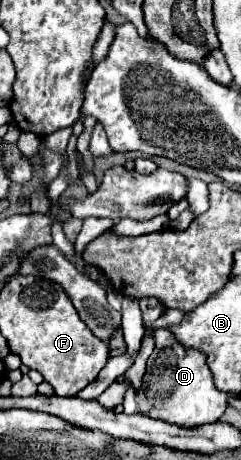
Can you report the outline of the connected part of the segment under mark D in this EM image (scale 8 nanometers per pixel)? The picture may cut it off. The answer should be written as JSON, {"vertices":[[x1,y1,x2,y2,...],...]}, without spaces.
{"vertices":[[167,328,153,330,155,348,147,360,147,372,143,376,143,388,137,392,139,410,151,418,159,418,179,426,201,426,217,422,225,408,225,392,219,392,211,380,211,372,205,364,205,354,197,348,183,348]]}

